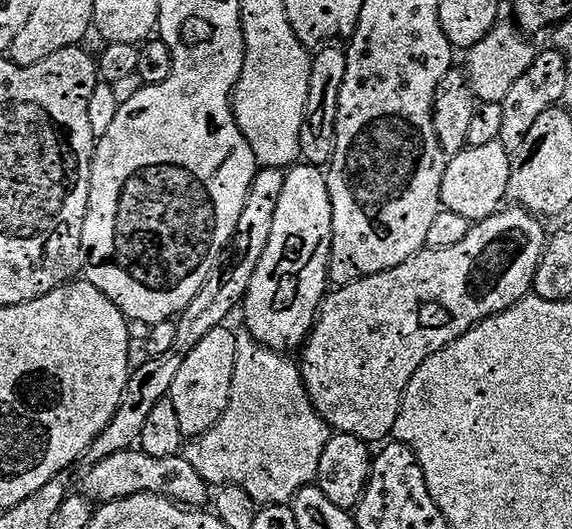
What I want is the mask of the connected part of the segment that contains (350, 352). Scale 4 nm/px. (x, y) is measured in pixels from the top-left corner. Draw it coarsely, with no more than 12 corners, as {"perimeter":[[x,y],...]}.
{"perimeter":[[523,207],[324,298],[300,374],[333,430],[391,434],[429,353],[523,301]]}

